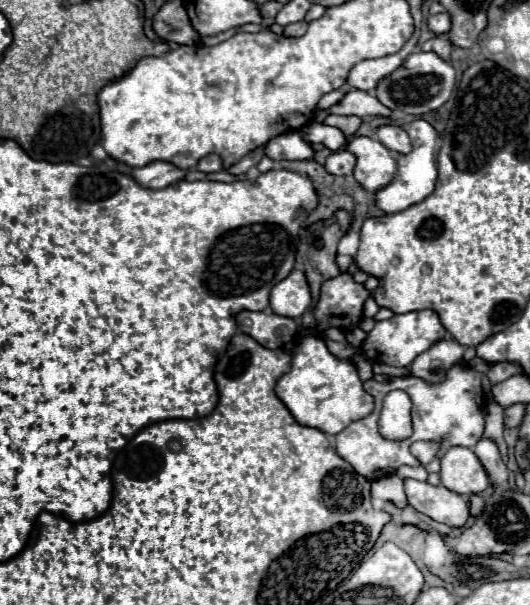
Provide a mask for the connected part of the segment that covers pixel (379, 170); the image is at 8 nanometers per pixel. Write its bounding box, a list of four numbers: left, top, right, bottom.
[345,136,395,192]

